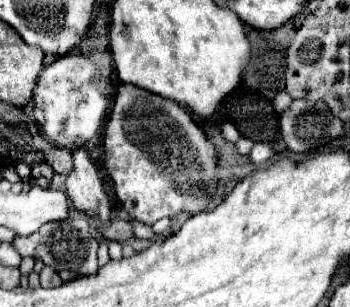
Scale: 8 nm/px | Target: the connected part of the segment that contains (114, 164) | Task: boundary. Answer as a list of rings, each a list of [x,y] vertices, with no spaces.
[[[132,84],[118,88],[111,112],[103,134],[103,162],[109,180],[117,188],[118,199],[121,204],[126,203],[124,207],[130,217],[154,224],[164,216],[176,216],[180,212],[198,214],[204,210],[210,194],[216,192],[216,152],[192,116],[174,100],[166,100]]]

